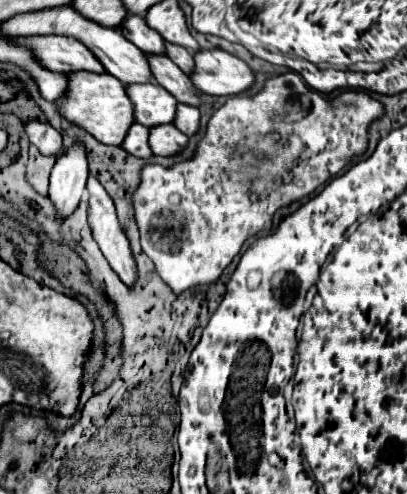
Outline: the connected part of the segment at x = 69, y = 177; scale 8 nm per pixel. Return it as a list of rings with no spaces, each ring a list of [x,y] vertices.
[[[83,144],[67,148],[67,152],[55,162],[49,178],[49,200],[53,202],[59,218],[67,218],[77,210],[87,176],[89,168]]]

